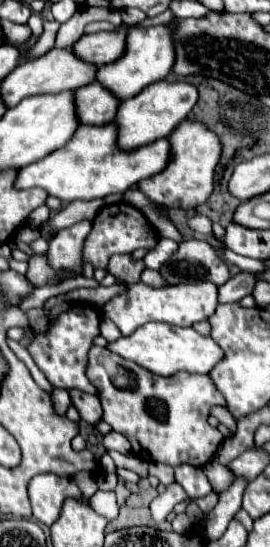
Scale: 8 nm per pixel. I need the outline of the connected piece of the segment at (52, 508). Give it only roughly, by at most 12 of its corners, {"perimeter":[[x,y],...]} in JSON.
{"perimeter":[[58,474],[28,482],[34,518],[50,526],[62,502],[82,498],[78,486]]}

